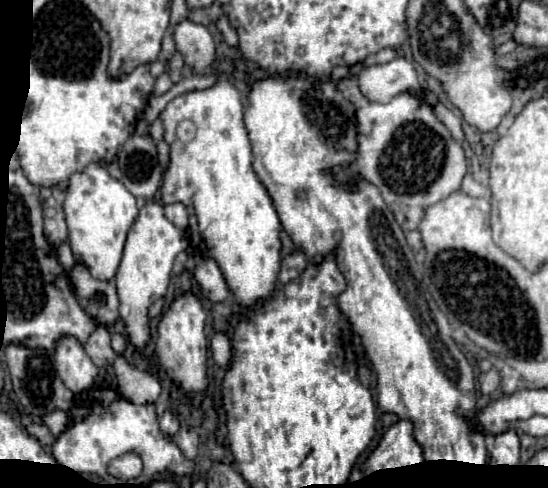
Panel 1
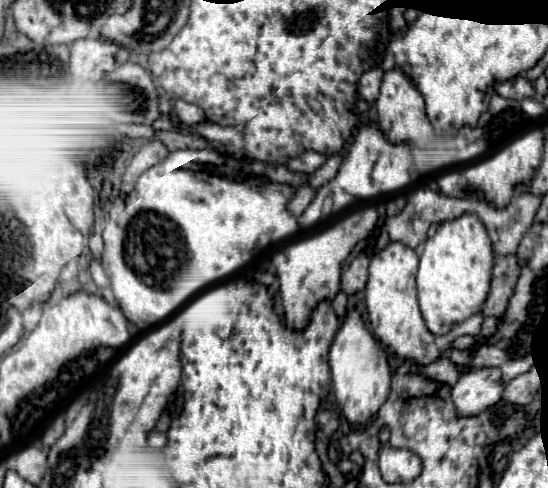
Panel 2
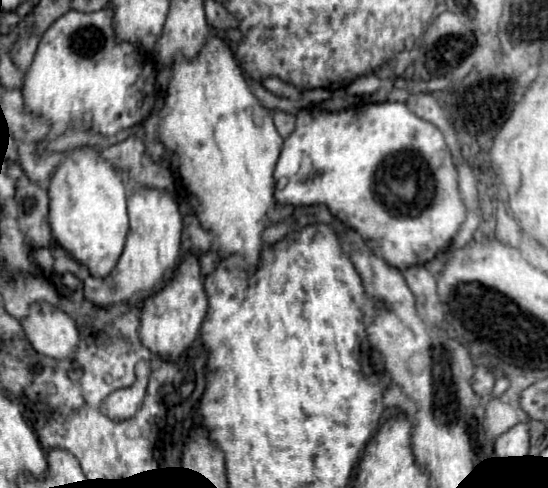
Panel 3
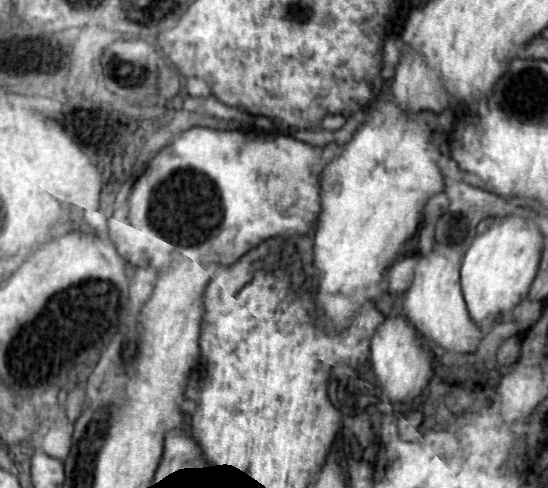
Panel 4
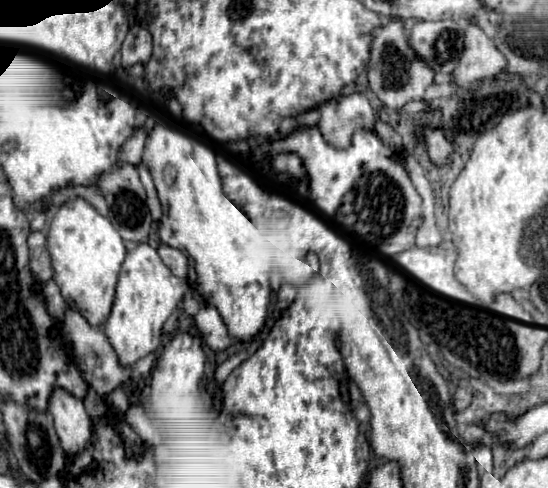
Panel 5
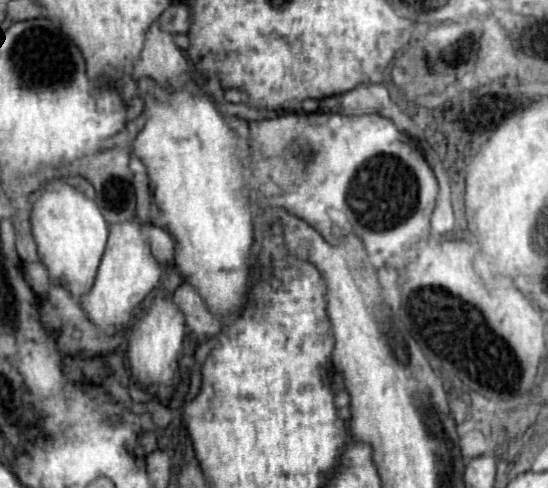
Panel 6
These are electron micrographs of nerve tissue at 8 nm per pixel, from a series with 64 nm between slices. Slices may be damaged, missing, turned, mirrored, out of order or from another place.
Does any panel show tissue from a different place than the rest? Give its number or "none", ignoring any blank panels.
none

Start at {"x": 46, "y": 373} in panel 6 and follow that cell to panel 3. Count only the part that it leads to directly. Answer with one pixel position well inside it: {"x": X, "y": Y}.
{"x": 48, "y": 328}

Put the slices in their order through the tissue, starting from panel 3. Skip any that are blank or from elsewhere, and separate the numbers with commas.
3, 2, 4, 6, 5, 1

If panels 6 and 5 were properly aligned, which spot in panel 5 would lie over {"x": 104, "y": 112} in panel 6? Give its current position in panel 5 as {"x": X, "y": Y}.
{"x": 113, "y": 116}

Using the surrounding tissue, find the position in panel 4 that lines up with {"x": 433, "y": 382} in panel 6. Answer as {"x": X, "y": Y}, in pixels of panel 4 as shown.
{"x": 97, "y": 377}

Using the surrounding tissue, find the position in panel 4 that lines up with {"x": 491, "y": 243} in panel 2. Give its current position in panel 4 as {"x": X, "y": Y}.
{"x": 543, "y": 230}

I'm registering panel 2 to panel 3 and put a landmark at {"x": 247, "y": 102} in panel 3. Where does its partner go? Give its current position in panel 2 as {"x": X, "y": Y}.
{"x": 340, "y": 182}

